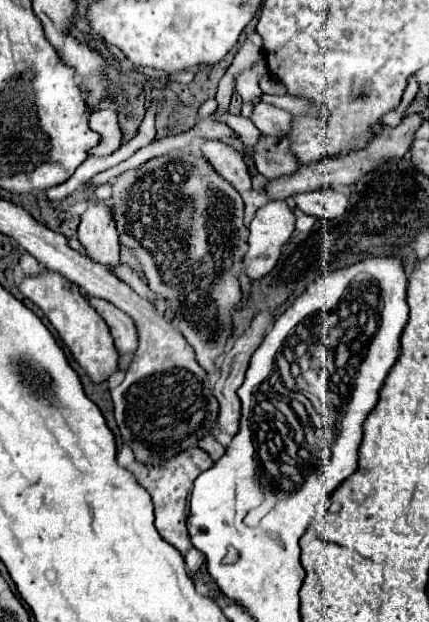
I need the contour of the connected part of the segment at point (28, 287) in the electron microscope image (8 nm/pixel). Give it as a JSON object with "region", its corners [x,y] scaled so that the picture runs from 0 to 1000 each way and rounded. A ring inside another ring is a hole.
{"region":[[[98,436],[84,445],[56,445],[42,455],[42,465],[51,474],[75,481],[98,497],[107,513],[135,532],[140,545],[168,564],[172,577],[200,593],[200,600],[210,603],[210,609],[219,616],[252,609],[275,593],[275,568],[270,568],[270,558],[261,555],[256,529],[242,519],[242,513],[224,503],[224,497],[210,490],[205,477],[191,474],[191,468],[177,455],[159,452],[140,439]]]}

